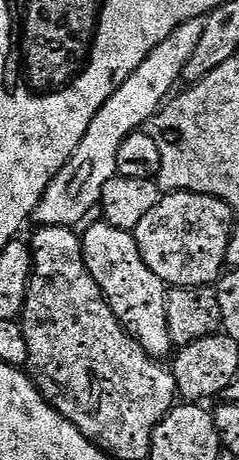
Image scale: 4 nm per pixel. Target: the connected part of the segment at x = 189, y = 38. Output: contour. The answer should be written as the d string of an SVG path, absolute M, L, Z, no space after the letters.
M203 18L191 19L178 25L178 29L174 29L174 33L170 33L162 45L155 47L146 61L142 61L142 65L138 65L138 69L126 77L126 81L122 81L106 105L98 109L78 149L74 149L68 164L52 178L42 201L36 207L32 219L34 223L37 222L37 226L75 228L76 223L82 222L92 210L97 210L102 189L117 176L118 145L122 145L128 135L151 124L161 108L169 102L170 96L177 90L176 82L181 82L186 61L190 61L194 49L198 49L198 41L202 41L203 28Z

